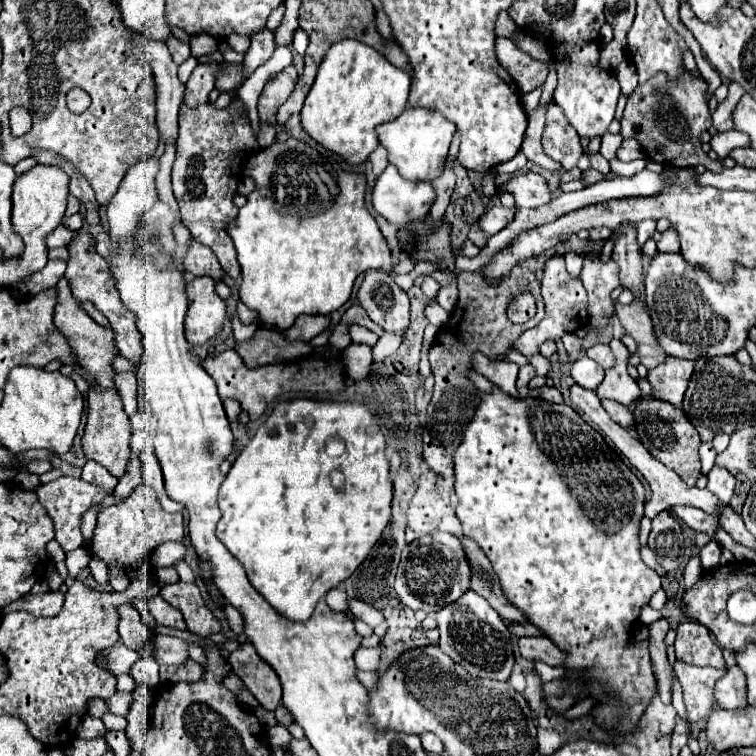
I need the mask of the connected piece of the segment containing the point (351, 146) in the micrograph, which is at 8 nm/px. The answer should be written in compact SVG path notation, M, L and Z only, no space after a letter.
M340 40L332 46L332 50L326 52L324 60L320 62L316 80L302 106L302 126L316 142L340 154L348 164L352 166L362 164L370 156L370 152L378 146L378 136L374 128L380 122L396 118L396 110L402 112L406 108L408 90L410 90L410 76L404 70L390 64L378 50L358 40Z

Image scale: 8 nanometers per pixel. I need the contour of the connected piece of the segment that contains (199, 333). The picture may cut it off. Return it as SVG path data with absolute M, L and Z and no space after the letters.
M208 276L192 278L188 282L188 318L186 318L186 338L192 346L206 344L222 332L226 304L214 290L216 282Z

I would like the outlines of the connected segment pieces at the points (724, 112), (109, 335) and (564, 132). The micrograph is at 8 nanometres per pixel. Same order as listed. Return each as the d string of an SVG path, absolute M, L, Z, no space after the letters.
M736 82L729 83L729 94L723 102L718 102L718 108L714 110L714 128L718 132L734 130L732 114L734 114L734 108L744 93L744 89Z
M60 278L60 282L56 284L56 290L58 290L58 304L56 304L56 312L54 312L56 328L60 328L60 332L66 336L66 340L72 348L72 354L76 356L76 362L80 362L80 366L88 374L92 374L96 386L100 386L98 390L100 392L114 390L116 388L116 384L114 384L114 376L116 376L114 358L120 354L116 350L116 344L114 344L114 332L108 330L108 328L98 326L92 318L88 318L88 314L82 310L80 300L76 300L72 296L68 278Z
M552 102L546 114L546 130L542 138L544 152L562 164L564 170L576 168L580 158L580 136L564 118L564 112Z

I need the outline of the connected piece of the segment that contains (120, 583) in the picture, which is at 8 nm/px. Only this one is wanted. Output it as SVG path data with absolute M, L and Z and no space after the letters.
M114 568L114 570L110 572L110 586L112 586L116 592L124 592L124 590L130 586L130 578L128 578L122 570Z

